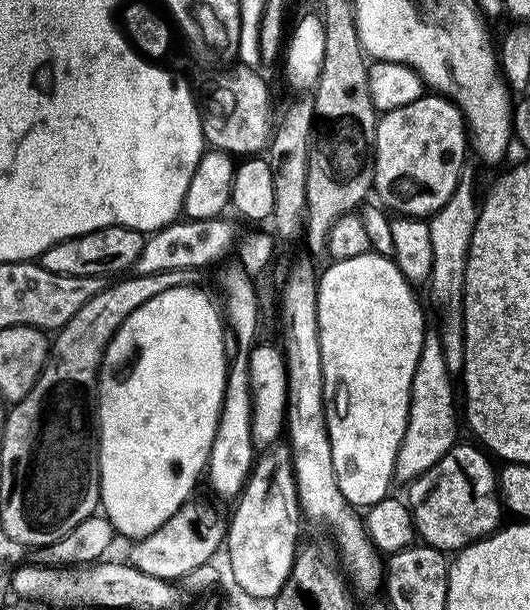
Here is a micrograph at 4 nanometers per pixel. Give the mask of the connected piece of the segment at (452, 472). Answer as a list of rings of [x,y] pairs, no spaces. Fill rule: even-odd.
[[[452,446],[438,464],[410,483],[411,491],[405,495],[408,507],[413,508],[416,535],[434,550],[458,552],[486,538],[500,525],[497,474],[493,466],[491,470],[492,459],[475,446]]]

